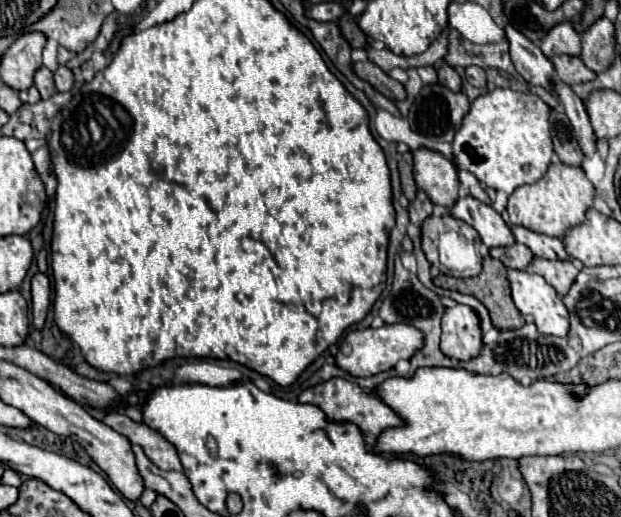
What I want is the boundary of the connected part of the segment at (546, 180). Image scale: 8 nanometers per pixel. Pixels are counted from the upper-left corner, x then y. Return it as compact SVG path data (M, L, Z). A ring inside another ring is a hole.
M558 161L552 163L546 175L534 185L522 185L514 189L514 193L508 197L506 209L512 225L522 225L536 233L544 233L552 237L562 237L570 227L582 221L586 209L592 207L592 199L594 199L594 185L586 177L582 167L572 167Z

